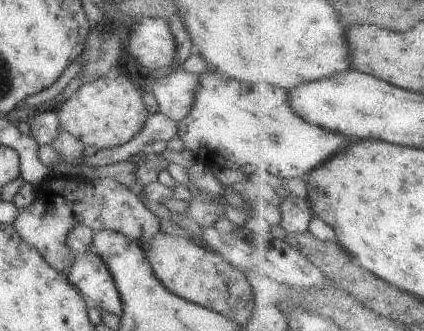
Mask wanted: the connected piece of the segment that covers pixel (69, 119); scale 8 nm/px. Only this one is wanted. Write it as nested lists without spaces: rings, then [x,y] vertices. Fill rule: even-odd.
[[[119,72],[113,76],[101,76],[94,81],[84,82],[73,98],[58,106],[60,128],[78,138],[84,145],[96,146],[98,150],[129,142],[142,129],[150,112],[143,103],[141,90],[128,77],[125,72]]]

